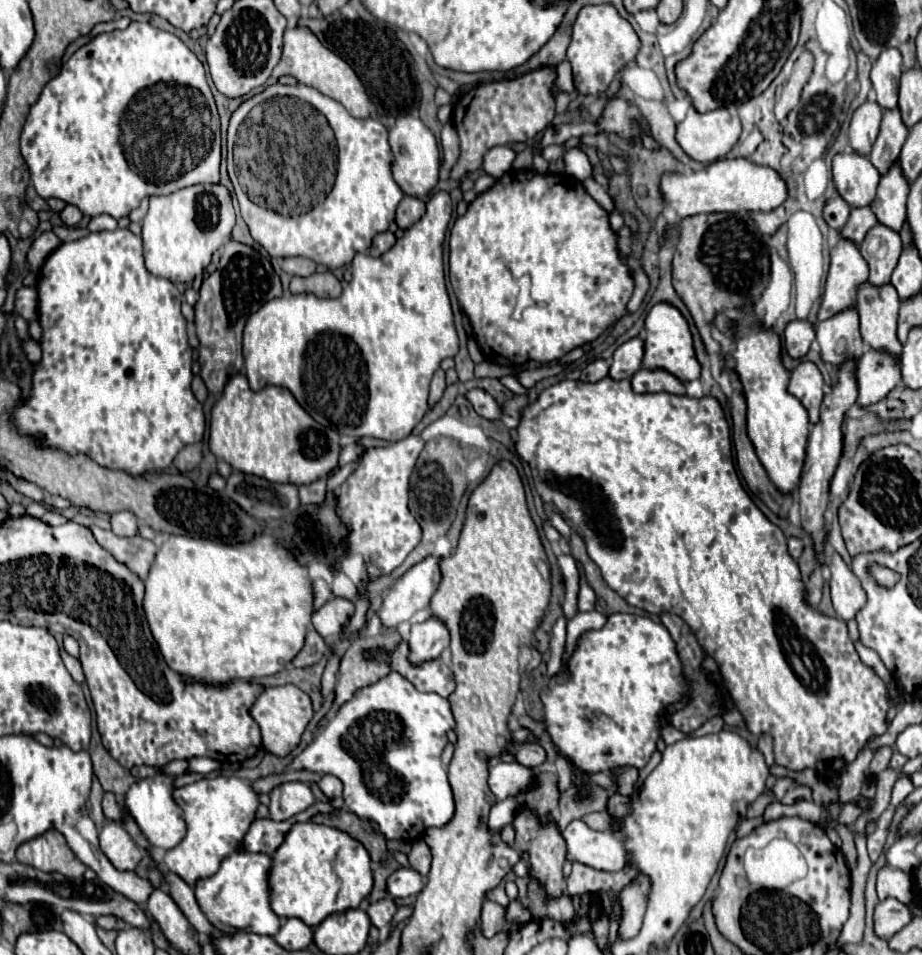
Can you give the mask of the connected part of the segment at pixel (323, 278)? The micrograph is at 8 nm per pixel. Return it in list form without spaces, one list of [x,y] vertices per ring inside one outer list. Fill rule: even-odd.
[[[331,271],[313,273],[309,277],[293,277],[291,293],[313,293],[317,297],[339,297],[341,283]]]

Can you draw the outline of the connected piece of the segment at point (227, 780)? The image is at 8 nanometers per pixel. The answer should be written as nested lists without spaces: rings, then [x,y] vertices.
[[[215,777],[201,779],[185,787],[175,787],[173,799],[185,813],[187,835],[177,847],[165,851],[163,865],[173,869],[173,873],[177,873],[189,885],[195,885],[195,881],[201,877],[211,877],[217,873],[221,857],[239,847],[255,819],[255,809],[259,805],[257,793],[251,789],[249,781],[241,781],[237,777]]]

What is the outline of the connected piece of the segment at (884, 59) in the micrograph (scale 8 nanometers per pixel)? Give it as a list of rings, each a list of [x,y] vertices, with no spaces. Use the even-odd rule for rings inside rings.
[[[893,47],[885,49],[873,63],[871,81],[877,91],[877,103],[883,109],[893,109],[893,105],[897,105],[897,81],[901,77],[901,69],[901,53]]]

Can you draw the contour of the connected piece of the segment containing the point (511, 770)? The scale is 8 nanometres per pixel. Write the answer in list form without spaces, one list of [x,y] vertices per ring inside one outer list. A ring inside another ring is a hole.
[[[497,763],[489,769],[489,789],[495,795],[495,799],[513,797],[523,789],[529,789],[535,781],[535,771],[513,763]]]

